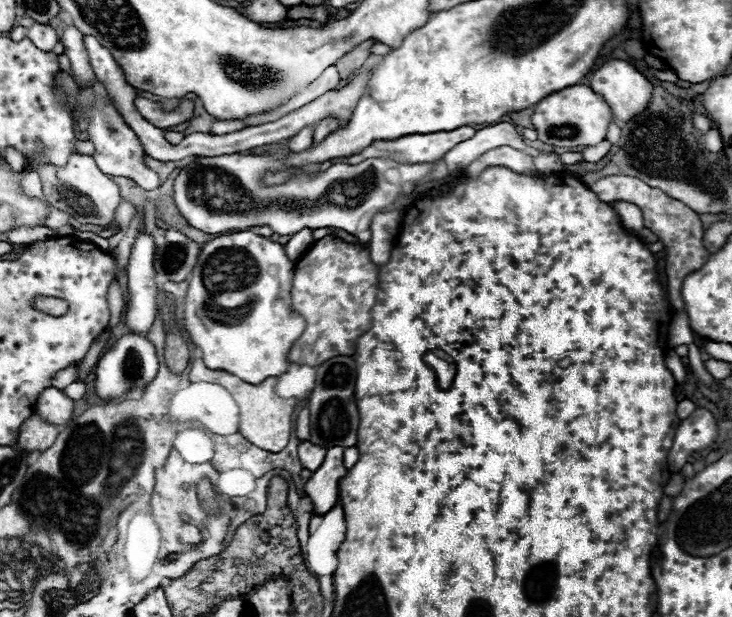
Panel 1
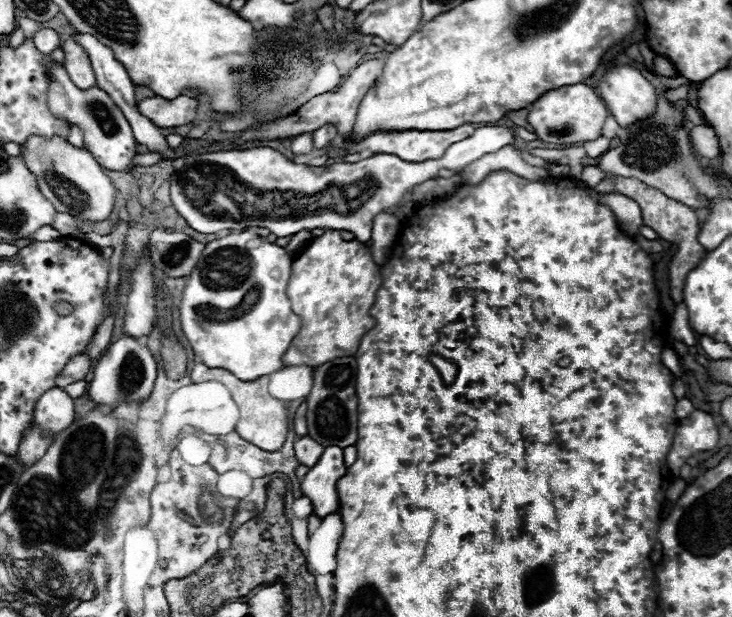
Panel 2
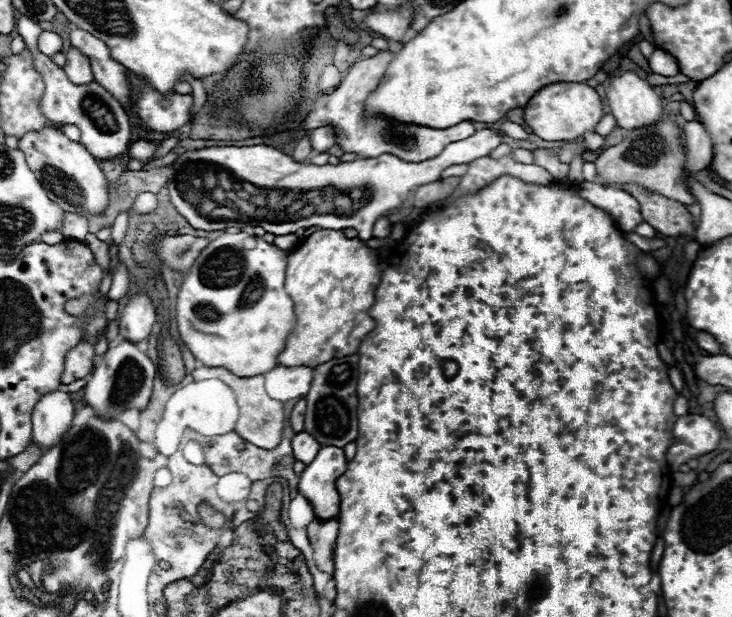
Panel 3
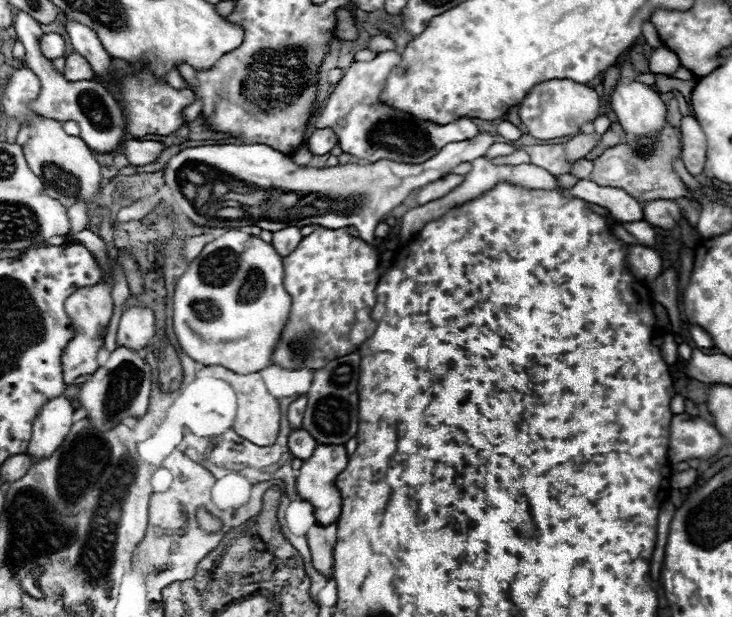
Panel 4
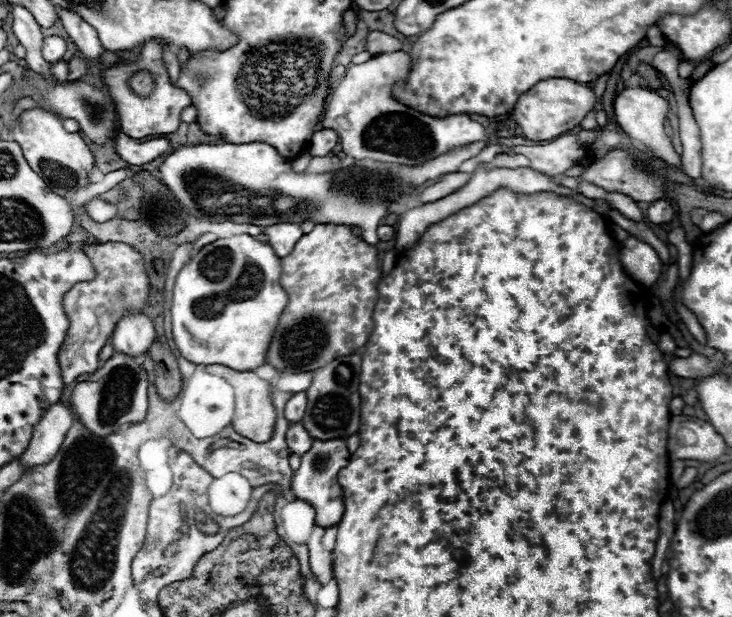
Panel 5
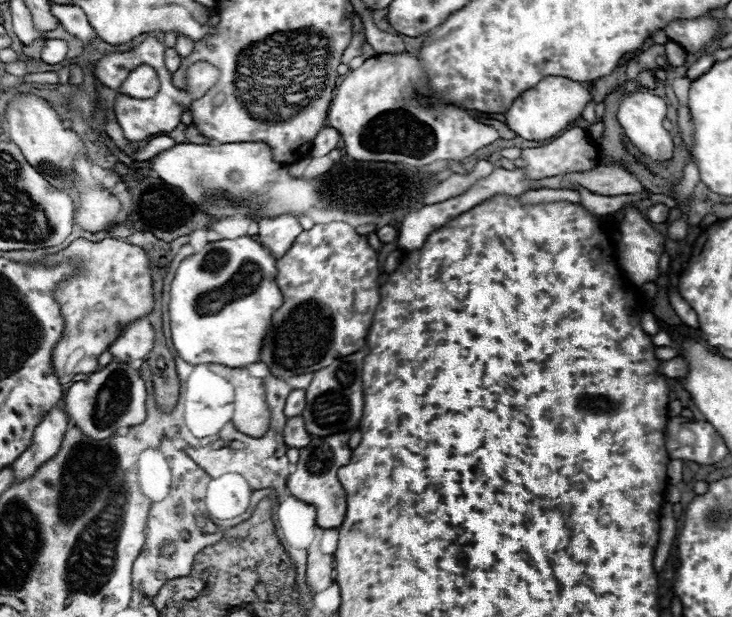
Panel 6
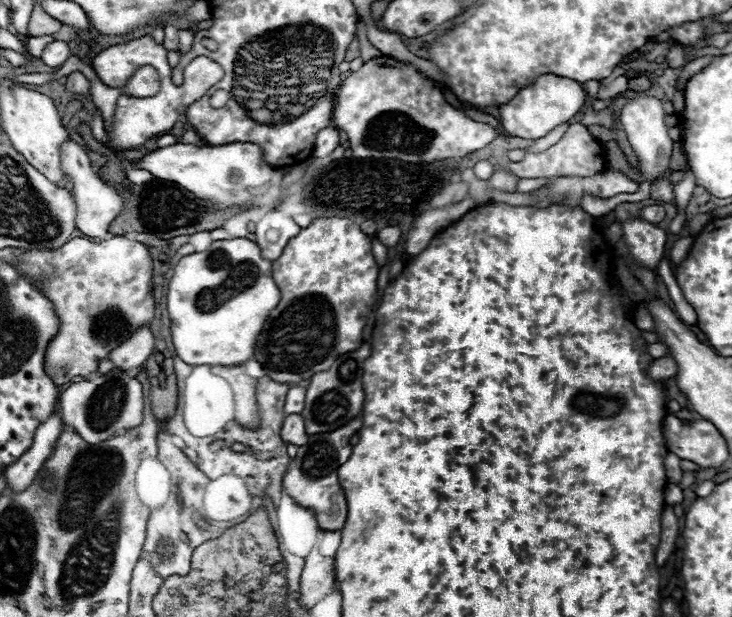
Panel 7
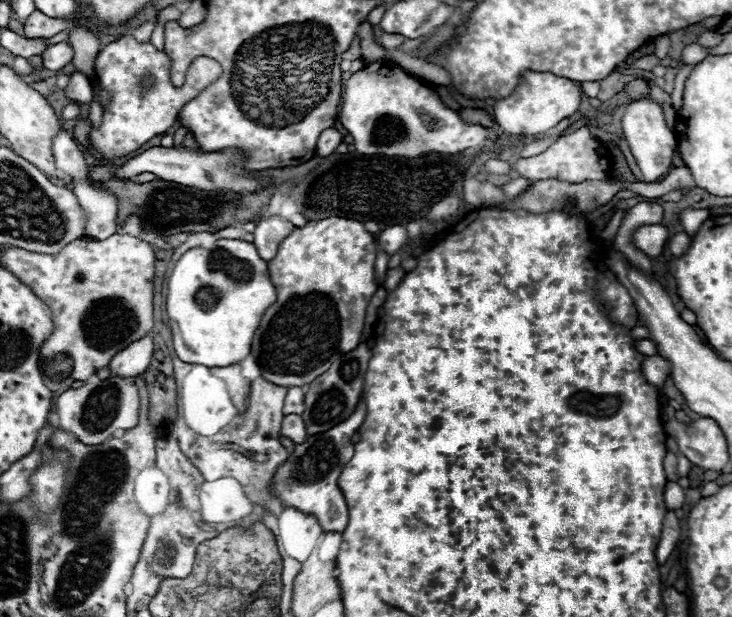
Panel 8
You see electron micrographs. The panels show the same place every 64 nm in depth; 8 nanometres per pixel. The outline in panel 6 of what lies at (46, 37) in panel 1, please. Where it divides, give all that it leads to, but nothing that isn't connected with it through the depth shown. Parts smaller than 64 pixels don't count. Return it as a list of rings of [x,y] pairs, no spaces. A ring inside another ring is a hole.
[[[46,40],[42,48],[42,60],[54,66],[66,60],[66,52],[68,52],[68,44],[64,40]]]

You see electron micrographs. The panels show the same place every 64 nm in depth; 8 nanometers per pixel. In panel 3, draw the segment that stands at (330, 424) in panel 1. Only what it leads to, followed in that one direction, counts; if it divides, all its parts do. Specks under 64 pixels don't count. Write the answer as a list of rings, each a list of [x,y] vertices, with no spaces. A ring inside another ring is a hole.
[[[358,354],[334,358],[318,368],[314,368],[314,378],[310,392],[306,394],[306,414],[304,430],[312,434],[322,446],[344,448],[348,442],[354,442],[358,436],[358,418],[356,418],[356,382],[358,382]]]

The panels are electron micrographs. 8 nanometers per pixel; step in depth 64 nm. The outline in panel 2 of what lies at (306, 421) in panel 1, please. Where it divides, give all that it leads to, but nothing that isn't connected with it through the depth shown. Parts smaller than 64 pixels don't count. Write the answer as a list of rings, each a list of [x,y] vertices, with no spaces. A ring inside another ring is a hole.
[[[302,402],[298,406],[298,410],[294,412],[294,418],[292,418],[292,426],[294,426],[294,432],[298,436],[304,436],[308,430],[306,430],[306,404]]]

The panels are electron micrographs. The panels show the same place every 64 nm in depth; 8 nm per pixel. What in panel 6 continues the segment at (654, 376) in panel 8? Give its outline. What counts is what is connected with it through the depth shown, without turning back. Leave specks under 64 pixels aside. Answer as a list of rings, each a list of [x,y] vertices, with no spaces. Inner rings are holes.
[[[672,358],[672,360],[664,360],[662,362],[662,374],[666,374],[666,378],[682,378],[688,372],[688,364],[682,358]]]

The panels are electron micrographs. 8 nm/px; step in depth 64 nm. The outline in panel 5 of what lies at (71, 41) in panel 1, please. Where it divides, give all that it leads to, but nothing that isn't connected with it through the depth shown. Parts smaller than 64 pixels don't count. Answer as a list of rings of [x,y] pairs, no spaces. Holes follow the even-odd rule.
[[[78,54],[68,60],[68,68],[70,68],[70,74],[68,74],[68,80],[74,82],[74,80],[80,80],[84,74],[86,74],[86,62],[78,58]]]

